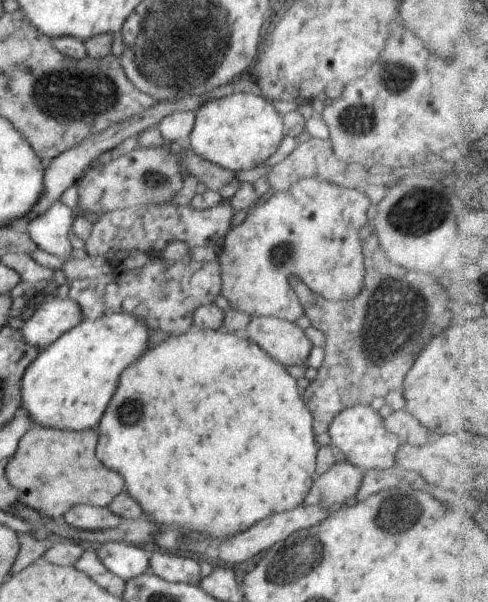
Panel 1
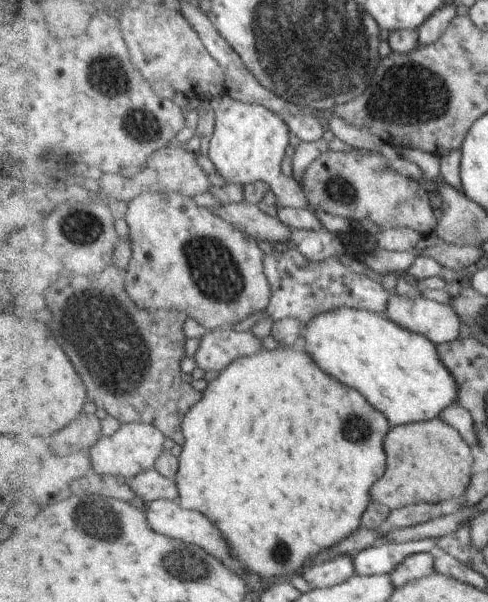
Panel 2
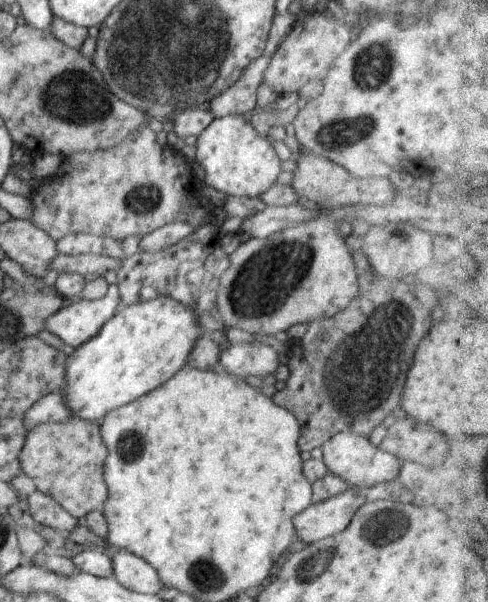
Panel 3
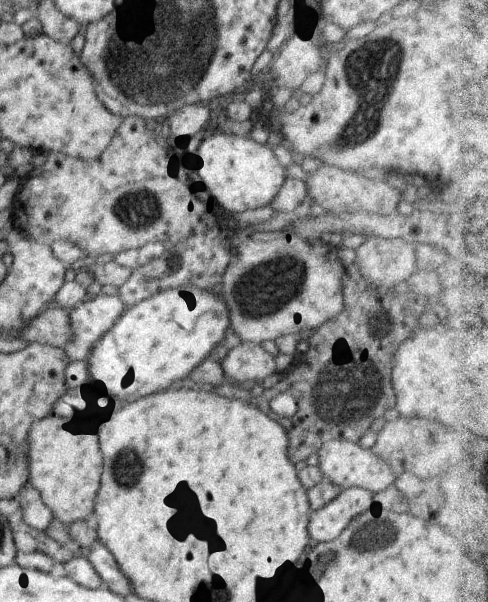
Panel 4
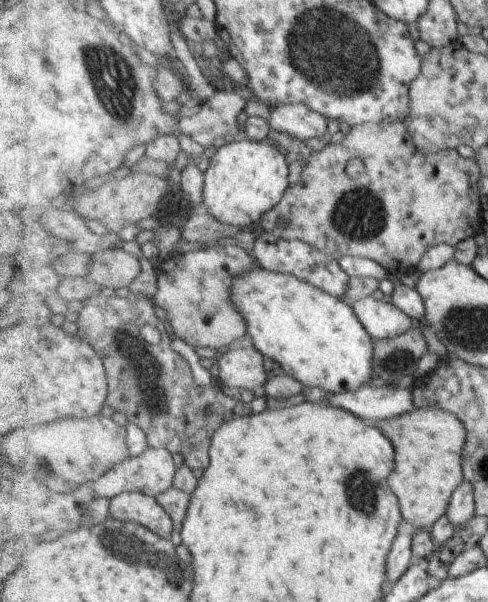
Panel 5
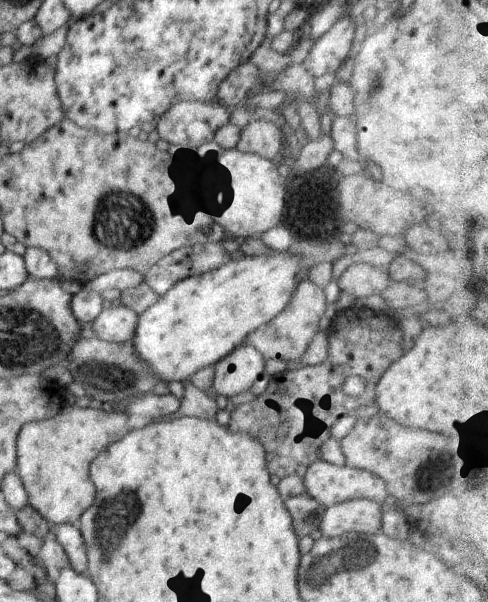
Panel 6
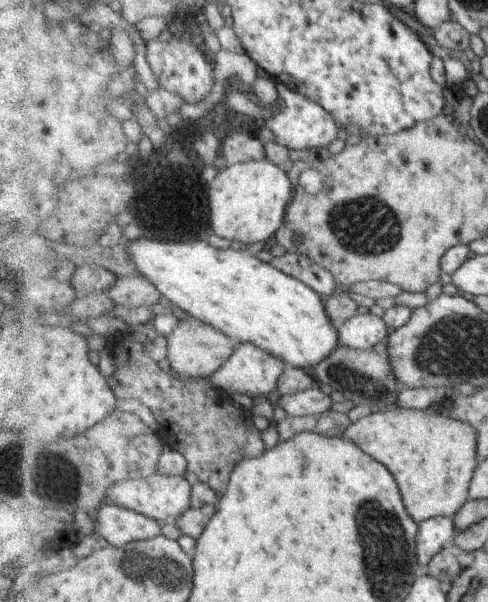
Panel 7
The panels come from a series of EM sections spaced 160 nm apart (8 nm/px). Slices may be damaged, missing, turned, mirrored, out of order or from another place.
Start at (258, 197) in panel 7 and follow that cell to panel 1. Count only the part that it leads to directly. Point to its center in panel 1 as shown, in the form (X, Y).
(241, 133)

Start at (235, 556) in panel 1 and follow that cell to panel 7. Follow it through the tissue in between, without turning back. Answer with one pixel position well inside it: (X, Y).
(119, 528)

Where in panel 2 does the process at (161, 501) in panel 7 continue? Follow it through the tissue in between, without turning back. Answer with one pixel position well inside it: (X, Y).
(132, 449)

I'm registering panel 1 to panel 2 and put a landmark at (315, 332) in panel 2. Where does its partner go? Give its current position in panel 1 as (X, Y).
(172, 332)

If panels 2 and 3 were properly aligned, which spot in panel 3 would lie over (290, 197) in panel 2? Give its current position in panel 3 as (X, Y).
(197, 197)

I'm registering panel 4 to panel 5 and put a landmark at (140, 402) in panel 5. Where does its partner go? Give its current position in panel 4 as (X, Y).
(347, 402)

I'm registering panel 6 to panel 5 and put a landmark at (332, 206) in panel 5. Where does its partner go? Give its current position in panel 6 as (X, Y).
(155, 206)

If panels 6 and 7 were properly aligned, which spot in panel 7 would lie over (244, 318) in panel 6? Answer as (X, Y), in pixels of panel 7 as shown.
(243, 318)

